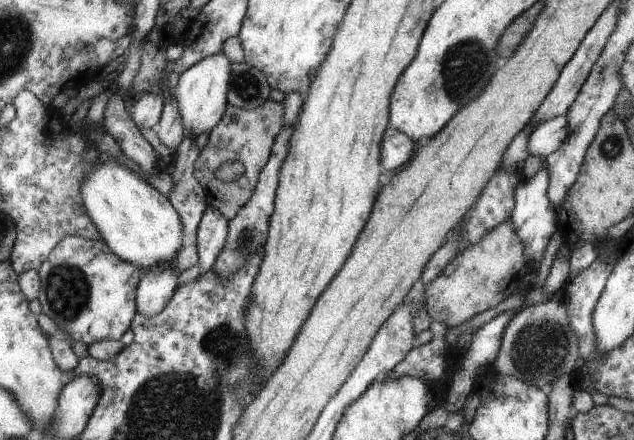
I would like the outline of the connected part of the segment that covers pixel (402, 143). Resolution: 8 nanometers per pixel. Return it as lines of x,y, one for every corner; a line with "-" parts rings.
389,127
384,137
386,145
382,145
382,165
386,165
386,171
396,171
412,159
414,153
412,140
413,138
401,130

